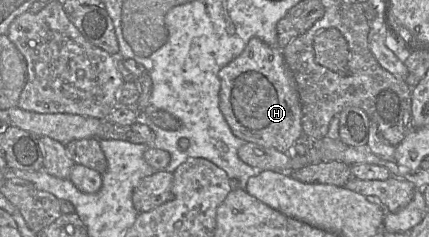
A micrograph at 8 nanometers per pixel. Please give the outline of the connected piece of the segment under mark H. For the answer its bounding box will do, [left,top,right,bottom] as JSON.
[219,37,303,152]

